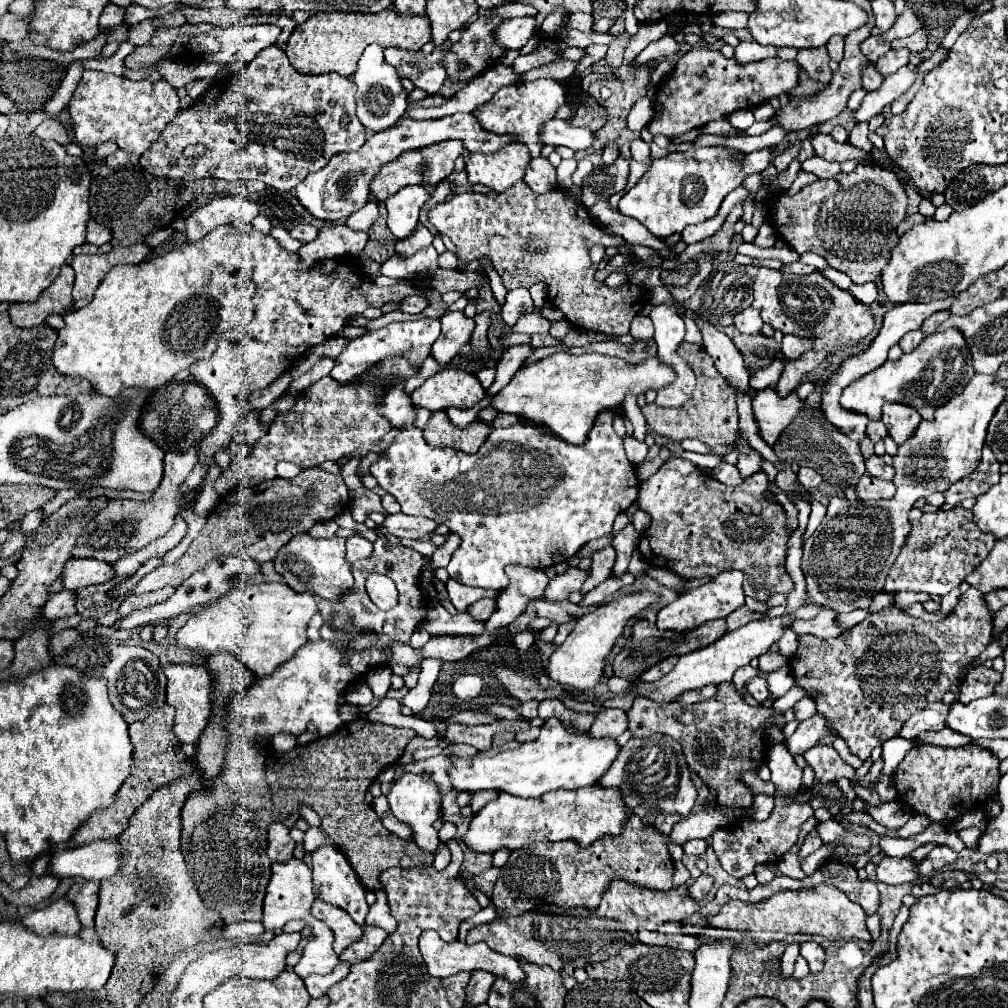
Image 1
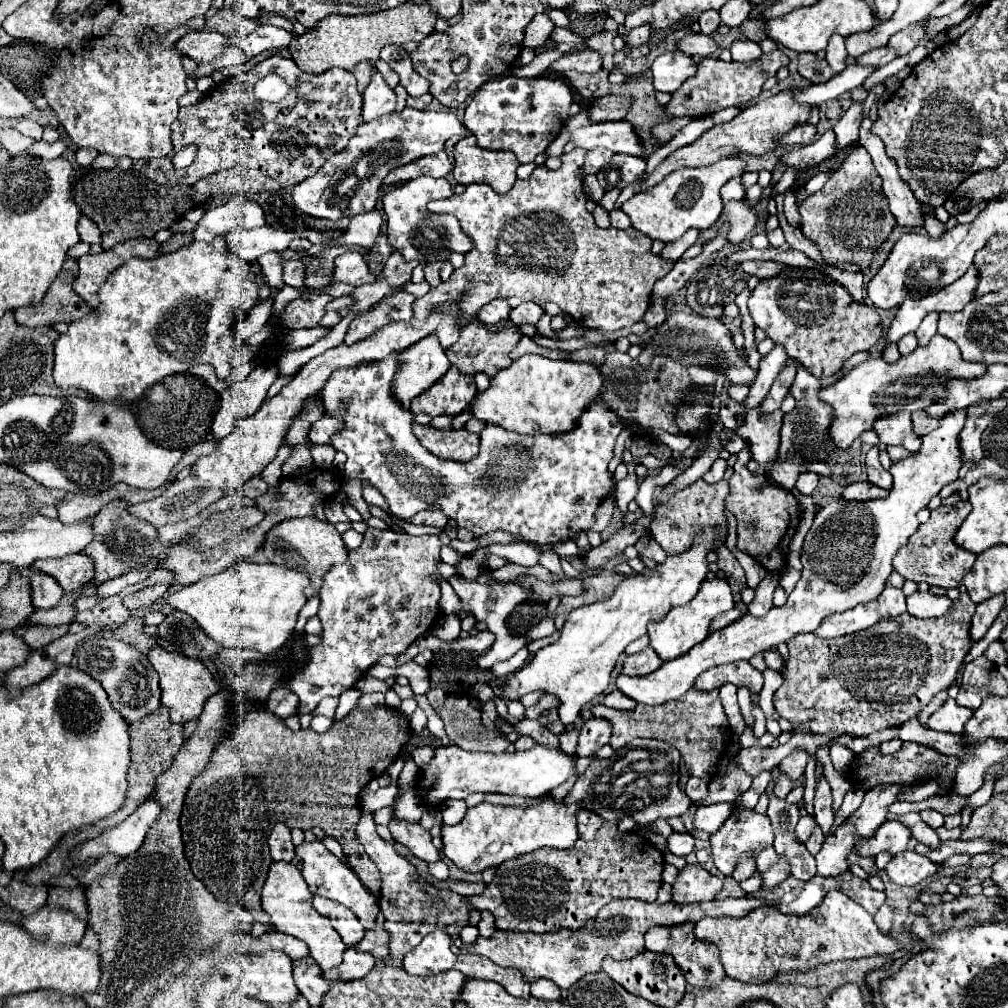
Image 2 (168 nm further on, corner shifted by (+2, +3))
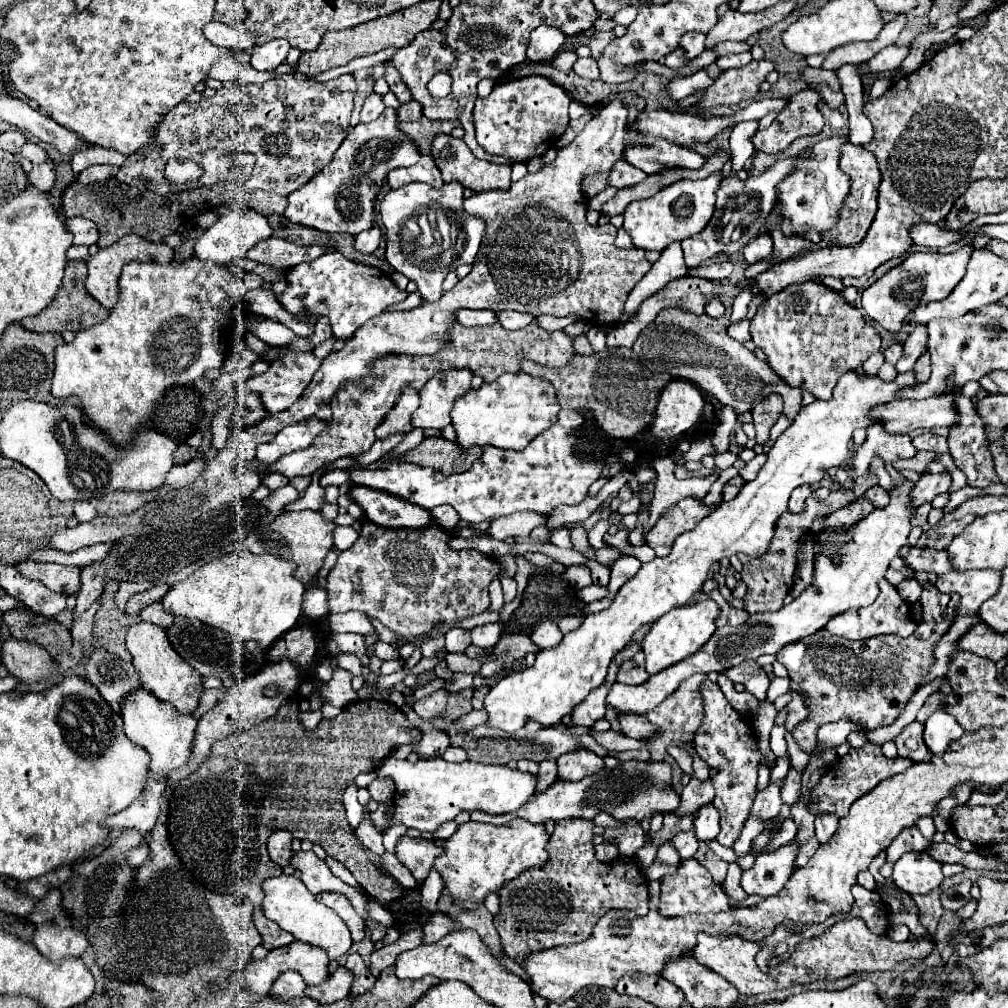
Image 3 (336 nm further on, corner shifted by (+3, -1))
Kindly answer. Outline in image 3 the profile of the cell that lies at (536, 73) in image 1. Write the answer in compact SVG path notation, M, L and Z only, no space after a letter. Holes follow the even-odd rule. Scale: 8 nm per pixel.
M578 58L576 64L572 66L572 70L582 76L582 78L588 78L588 80L596 80L600 74L598 74L598 64L594 58Z

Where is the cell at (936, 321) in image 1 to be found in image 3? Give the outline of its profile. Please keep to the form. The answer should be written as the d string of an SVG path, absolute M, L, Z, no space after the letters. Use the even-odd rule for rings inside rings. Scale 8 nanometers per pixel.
M916 326L914 332L908 336L908 340L904 342L904 356L902 360L898 360L896 370L898 372L908 372L914 368L916 360L928 350L928 330L926 326Z

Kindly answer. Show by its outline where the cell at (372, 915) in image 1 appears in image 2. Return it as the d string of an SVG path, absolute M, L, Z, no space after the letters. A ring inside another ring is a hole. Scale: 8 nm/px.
M383 928L367 930L365 938L355 948L359 948L359 952L369 952L375 962L385 962L389 958L389 934Z

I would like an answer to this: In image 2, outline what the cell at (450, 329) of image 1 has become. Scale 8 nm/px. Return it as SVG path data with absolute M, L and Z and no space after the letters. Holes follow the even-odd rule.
M427 336L401 354L401 372L393 378L393 392L401 404L411 404L415 396L433 386L447 370L449 360L435 336Z

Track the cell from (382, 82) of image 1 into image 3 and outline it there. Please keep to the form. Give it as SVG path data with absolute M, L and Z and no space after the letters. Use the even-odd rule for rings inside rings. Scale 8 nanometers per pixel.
M372 92L368 98L366 98L366 102L364 102L364 106L362 106L362 112L360 112L360 120L362 122L372 122L372 120L376 120L382 112L384 112L384 102L382 102L382 96L380 94L376 94L376 92Z

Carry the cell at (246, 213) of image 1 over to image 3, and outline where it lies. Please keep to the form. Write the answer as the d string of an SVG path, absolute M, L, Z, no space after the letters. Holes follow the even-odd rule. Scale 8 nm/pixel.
M234 208L228 214L218 216L218 220L204 230L204 234L198 238L194 246L193 256L198 256L200 260L212 260L212 262L220 262L225 268L224 264L231 264L234 258L246 256L246 252L260 240L272 236L272 228L268 224L268 218L258 214L252 208Z

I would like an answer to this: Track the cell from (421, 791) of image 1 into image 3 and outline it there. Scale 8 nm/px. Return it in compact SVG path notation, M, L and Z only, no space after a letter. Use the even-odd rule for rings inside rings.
M402 836L398 838L398 844L396 844L396 858L412 872L418 884L424 882L434 860L440 856L440 852L444 850L436 846L434 840L426 840L426 838Z

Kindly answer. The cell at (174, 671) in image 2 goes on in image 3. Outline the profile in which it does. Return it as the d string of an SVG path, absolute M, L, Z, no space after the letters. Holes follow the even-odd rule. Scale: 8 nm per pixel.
M138 622L134 624L128 634L126 634L126 646L128 652L132 654L132 664L134 668L140 672L142 676L142 684L144 688L148 688L158 700L162 702L170 702L174 708L178 708L182 714L192 714L198 704L200 704L200 696L204 694L204 678L188 664L184 662L174 648L168 644L166 638L166 630L160 626L152 626L148 622Z

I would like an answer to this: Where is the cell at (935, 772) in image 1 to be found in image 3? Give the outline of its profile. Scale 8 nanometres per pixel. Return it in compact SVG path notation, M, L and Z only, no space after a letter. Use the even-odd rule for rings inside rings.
M868 744L868 746L862 746L862 748L850 748L850 752L846 756L838 758L834 764L826 766L824 776L820 778L818 786L812 790L812 804L810 804L810 808L816 814L820 814L820 812L832 812L838 818L844 818L844 816L848 816L850 804L856 798L860 798L866 792L870 792L872 788L876 788L882 780L908 770L910 766L912 766L912 760L886 758L880 752L880 746L874 746L874 744Z

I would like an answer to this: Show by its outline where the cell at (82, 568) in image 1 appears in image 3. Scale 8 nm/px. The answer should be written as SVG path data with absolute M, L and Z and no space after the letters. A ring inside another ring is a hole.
M24 560L20 564L16 564L18 572L40 580L46 588L56 590L64 596L76 594L80 588L80 568L76 566L60 566L60 564L42 564L42 562L32 562L32 560Z

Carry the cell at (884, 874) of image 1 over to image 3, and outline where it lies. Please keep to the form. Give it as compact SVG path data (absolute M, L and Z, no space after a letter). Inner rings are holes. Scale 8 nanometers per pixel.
M908 852L894 864L892 880L908 894L928 894L944 880L942 864L926 852Z

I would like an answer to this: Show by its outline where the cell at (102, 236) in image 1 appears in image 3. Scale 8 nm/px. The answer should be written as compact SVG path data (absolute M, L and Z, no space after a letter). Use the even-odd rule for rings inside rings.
M68 218L66 220L66 228L70 228L70 232L74 234L74 244L96 244L98 242L98 228L92 220L86 218Z

